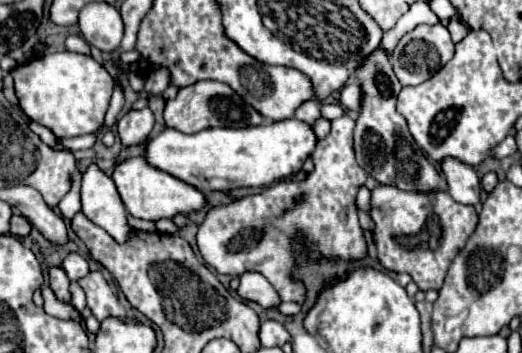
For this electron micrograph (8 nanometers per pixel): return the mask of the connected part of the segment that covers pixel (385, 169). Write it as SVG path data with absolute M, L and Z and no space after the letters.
M383 50L373 52L367 58L367 64L355 72L363 86L363 106L355 126L355 156L359 166L373 176L379 184L389 184L399 190L409 192L441 192L447 190L445 178L437 172L437 168L425 158L421 148L415 144L409 134L407 122L397 112L397 94L401 92L401 84L391 68L389 56Z

